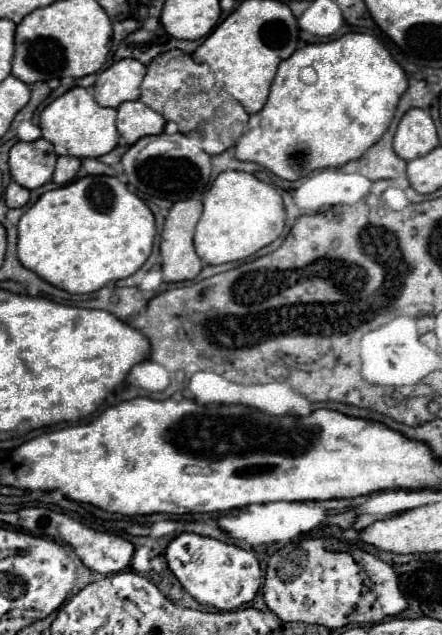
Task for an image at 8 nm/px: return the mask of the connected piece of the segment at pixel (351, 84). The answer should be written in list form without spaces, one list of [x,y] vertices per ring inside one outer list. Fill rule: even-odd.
[[[349,32],[331,42],[307,44],[279,64],[269,98],[257,114],[249,116],[247,132],[237,142],[235,156],[239,160],[257,162],[283,180],[299,180],[301,176],[307,176],[309,172],[319,168],[343,166],[351,160],[361,158],[365,150],[383,136],[383,132],[393,120],[397,102],[405,90],[407,76],[403,68],[393,60],[386,46],[371,34]],[[305,66],[311,66],[317,72],[319,78],[315,84],[301,82],[299,70]]]

